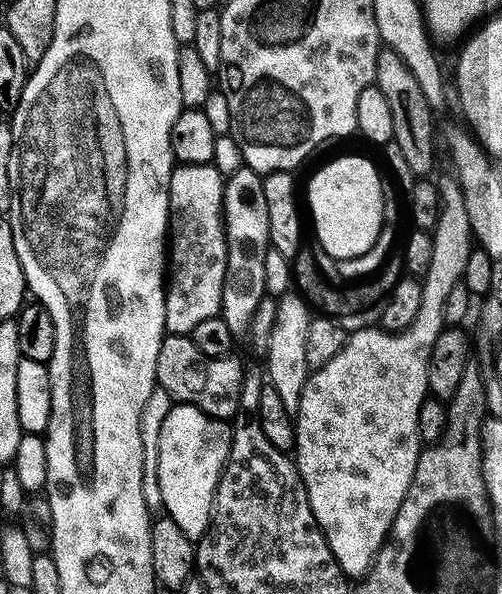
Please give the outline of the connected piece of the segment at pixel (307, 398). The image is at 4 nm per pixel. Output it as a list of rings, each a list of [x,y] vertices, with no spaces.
[[[447,175],[438,180],[440,213],[435,228],[430,232],[433,254],[428,269],[422,275],[422,306],[418,309],[418,318],[414,318],[414,322],[410,322],[410,326],[401,332],[385,332],[379,326],[360,328],[356,333],[353,331],[342,350],[338,350],[338,354],[334,354],[326,366],[315,369],[309,375],[304,383],[300,405],[294,414],[296,469],[306,486],[310,510],[314,510],[314,518],[323,530],[338,566],[349,578],[367,576],[372,560],[383,546],[414,478],[414,466],[422,451],[418,438],[418,410],[429,395],[430,350],[434,350],[438,334],[446,327],[446,298],[450,290],[463,281],[466,258],[470,258],[474,250],[462,186],[456,181],[455,175]]]

